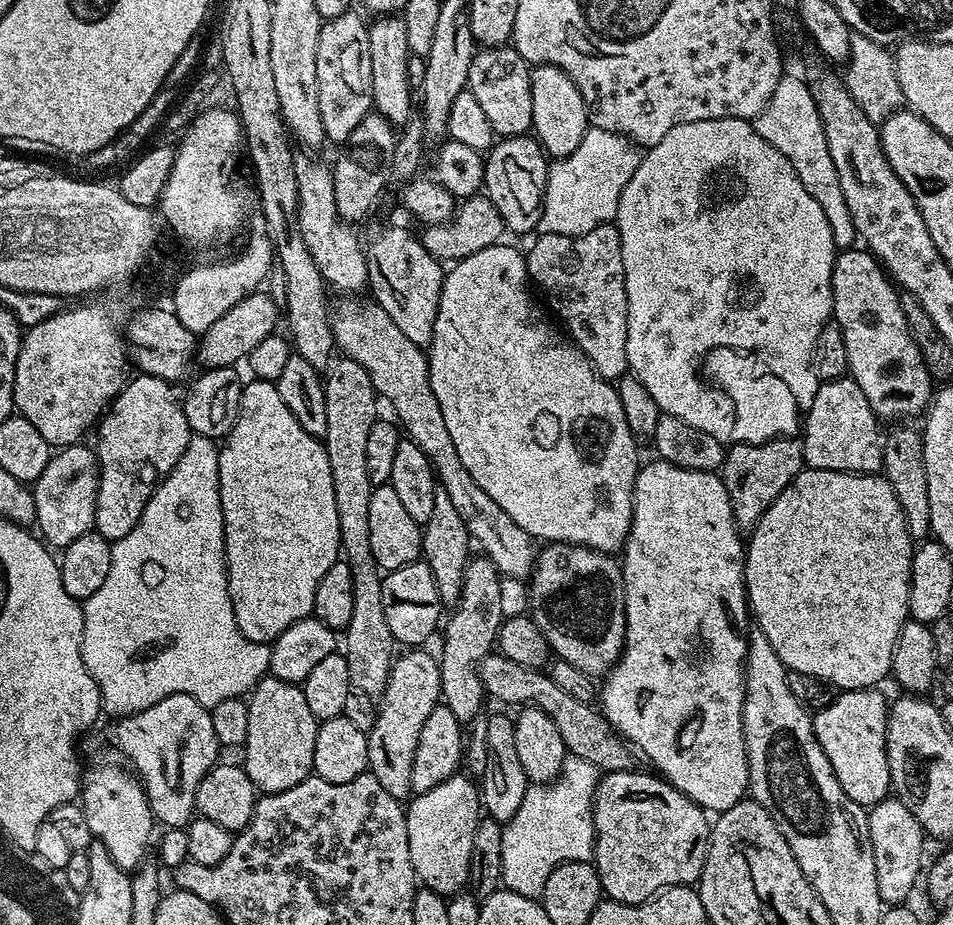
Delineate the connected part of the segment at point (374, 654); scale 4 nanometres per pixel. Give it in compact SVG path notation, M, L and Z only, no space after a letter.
M343 354L329 356L322 379L326 402L326 434L322 443L334 478L342 556L354 578L354 614L350 614L350 622L342 636L342 655L350 670L353 689L364 696L379 698L386 690L392 669L394 641L390 626L386 626L386 610L382 610L382 572L374 562L374 550L370 550L370 494L374 485L366 475L366 438L370 426L378 419L378 393L366 369Z

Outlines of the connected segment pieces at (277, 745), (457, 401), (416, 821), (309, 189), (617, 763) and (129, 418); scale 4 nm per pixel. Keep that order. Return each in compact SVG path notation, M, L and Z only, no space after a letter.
M268 674L257 682L246 703L250 726L242 746L242 767L253 786L264 794L281 792L298 786L298 782L313 775L314 738L318 721L314 714L310 714L303 687L282 682L277 676Z
M497 242L486 246L486 250L478 250L464 260L455 261L445 271L438 314L434 318L432 343L426 348L434 398L438 398L438 406L442 406L446 430L450 430L454 450L458 458L462 458L462 466L466 466L470 478L474 478L474 482L478 482L478 486L482 486L482 490L486 490L486 494L490 494L490 498L494 498L494 502L498 502L498 506L502 506L502 510L506 510L506 514L510 514L510 518L514 518L514 522L522 526L522 530L526 530L529 537L536 539L537 536L540 542L581 544L599 552L619 553L632 529L632 495L638 471L638 441L630 434L630 426L626 426L626 414L622 414L622 402L618 402L615 387L596 373L586 354L582 354L582 350L576 347L567 335L562 334L561 329L551 319L548 321L540 313L539 306L532 301L532 296L528 293L530 281L525 253L504 243Z
M464 774L451 776L434 790L413 795L406 808L410 862L423 887L448 898L468 884L475 828L482 819L482 801L475 779Z
M297 155L296 177L298 178L298 210L295 223L304 237L306 246L322 274L329 289L337 288L340 294L360 294L365 291L368 282L368 257L365 249L360 248L355 227L346 226L335 208L333 169L323 168L316 160L308 156Z
M489 654L480 663L480 681L491 699L493 696L504 704L531 706L550 714L550 722L558 726L565 749L573 756L586 758L586 762L595 764L601 773L627 772L633 767L633 749L604 717L603 711L596 709L595 712L592 704L566 694L566 690L562 690L562 686L558 686L558 682L554 682L547 671L510 662L510 658L499 654Z
M136 374L129 379L122 391L116 395L110 405L110 411L99 421L100 441L94 444L97 460L100 461L100 489L96 499L96 523L95 531L105 536L110 542L126 538L130 530L142 518L142 510L150 502L156 485L167 476L169 470L182 458L189 440L194 433L186 422L184 405L181 397L169 381L157 376L145 376Z

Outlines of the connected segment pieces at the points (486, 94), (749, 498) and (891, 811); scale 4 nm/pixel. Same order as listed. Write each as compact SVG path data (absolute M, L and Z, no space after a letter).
M511 46L486 48L477 51L470 62L467 91L478 98L482 111L497 137L522 136L532 126L532 99L530 98L530 66Z
M777 438L765 444L734 444L725 451L722 479L726 494L730 494L730 506L736 519L736 527L751 530L766 514L768 507L786 490L786 486L805 467L804 450L796 438Z
M895 798L878 802L873 808L867 809L867 814L870 846L874 854L874 874L878 878L878 894L885 905L903 905L907 901L904 899L915 890L916 879L919 876L921 879L922 869L926 864L925 830L918 818L914 818L914 814L906 810L903 802Z

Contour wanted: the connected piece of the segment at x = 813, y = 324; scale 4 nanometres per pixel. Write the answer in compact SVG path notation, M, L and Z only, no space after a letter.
M714 118L702 122L686 122L682 126L674 126L662 142L647 149L640 157L638 170L634 170L634 178L626 182L626 190L622 190L622 198L618 202L614 221L620 231L622 242L622 270L626 282L626 358L631 375L637 376L646 386L650 398L658 402L661 413L682 418L690 426L698 430L706 430L710 438L728 436L728 428L732 428L732 420L728 420L728 408L724 408L724 396L720 392L708 392L700 380L696 380L696 360L700 360L700 352L708 352L712 344L738 344L736 340L744 338L742 334L750 334L750 338L768 338L768 361L782 362L814 362L818 334L824 324L829 323L832 316L832 264L838 251L834 238L830 234L830 222L826 222L826 214L822 214L822 206L810 198L806 186L802 186L802 178L794 174L794 166L786 162L786 158L762 134L758 134L755 123L738 118Z

